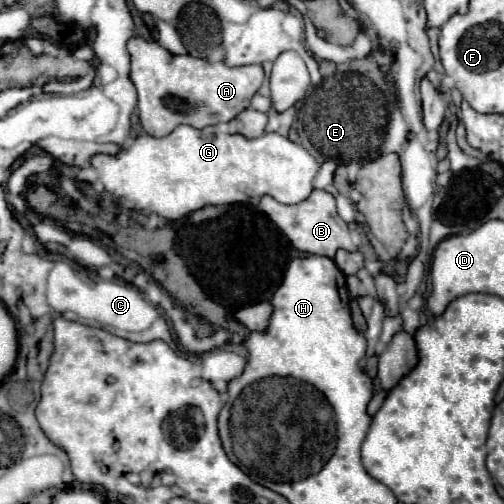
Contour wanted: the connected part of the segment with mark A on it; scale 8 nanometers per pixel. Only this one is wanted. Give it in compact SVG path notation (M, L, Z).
M131 38L127 50L131 54L131 80L139 92L137 112L143 130L151 136L167 136L181 124L205 128L229 122L249 106L263 82L263 68L257 64L229 68L223 62L211 64L189 54L173 56L157 42L143 38Z

